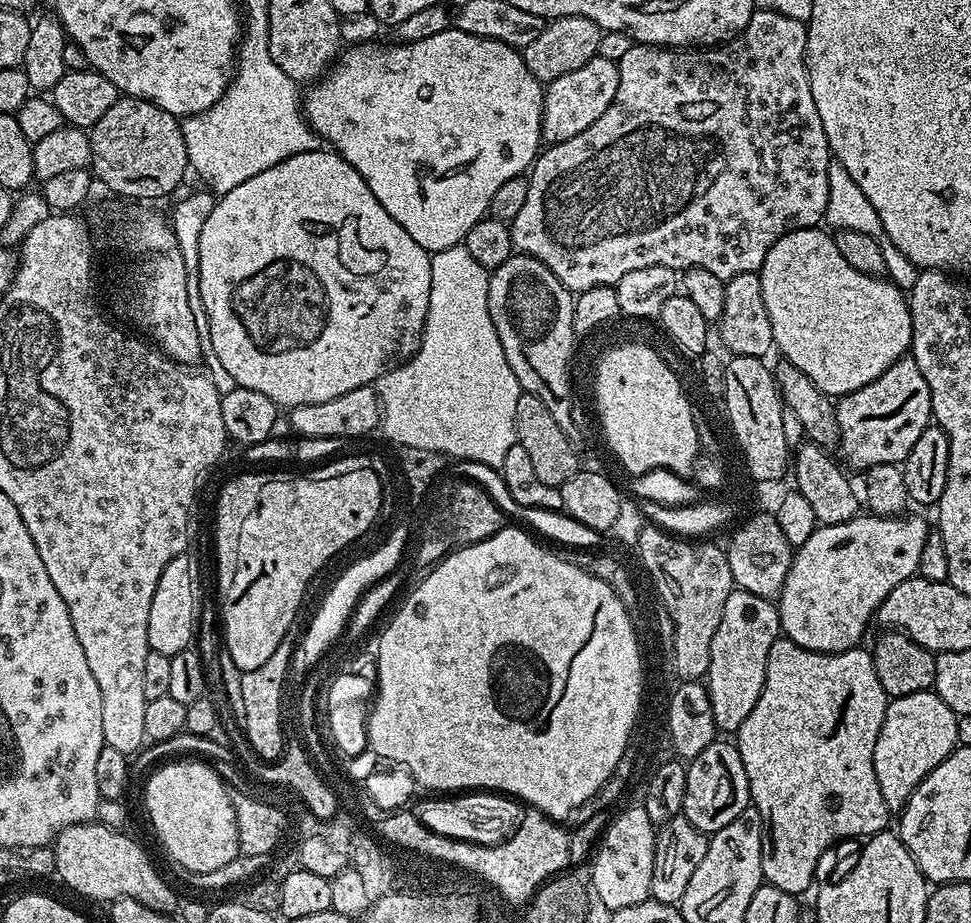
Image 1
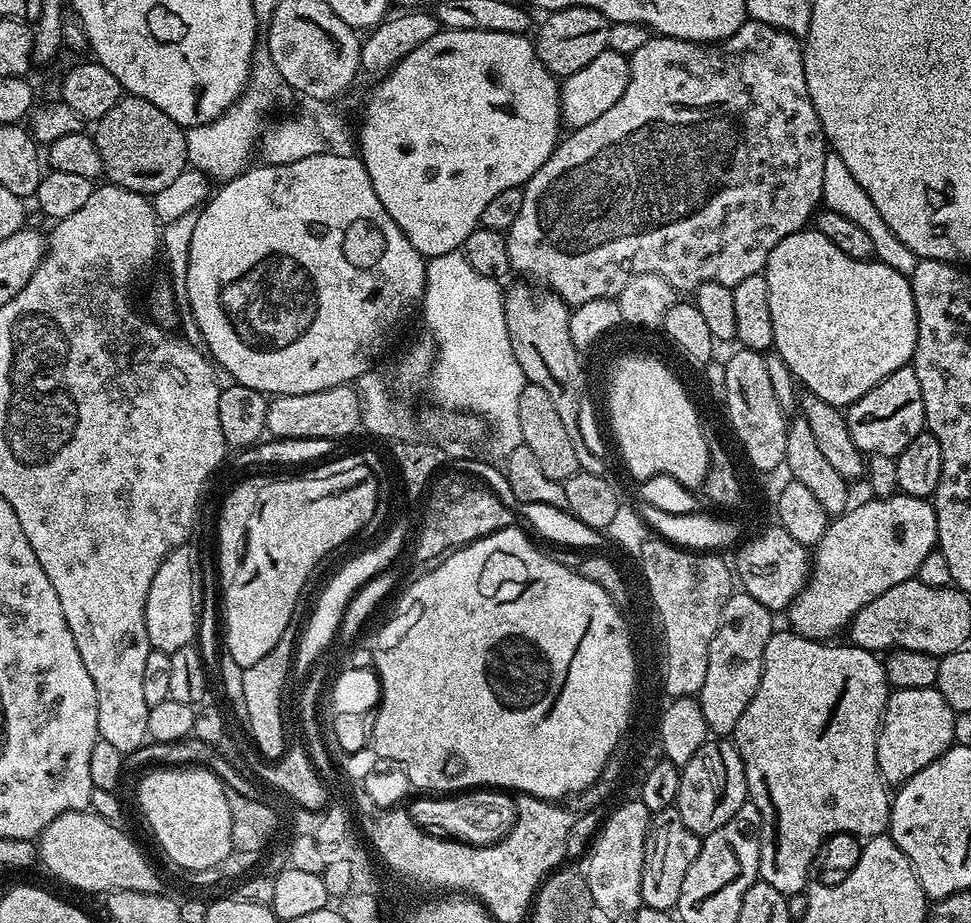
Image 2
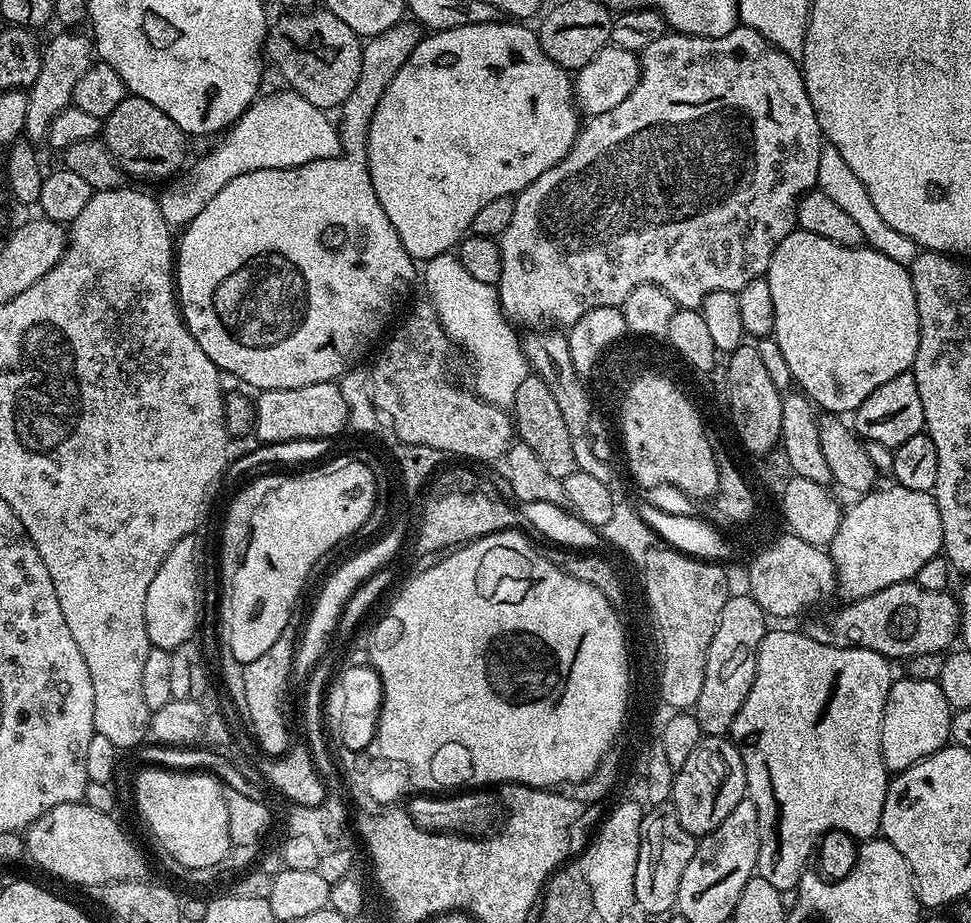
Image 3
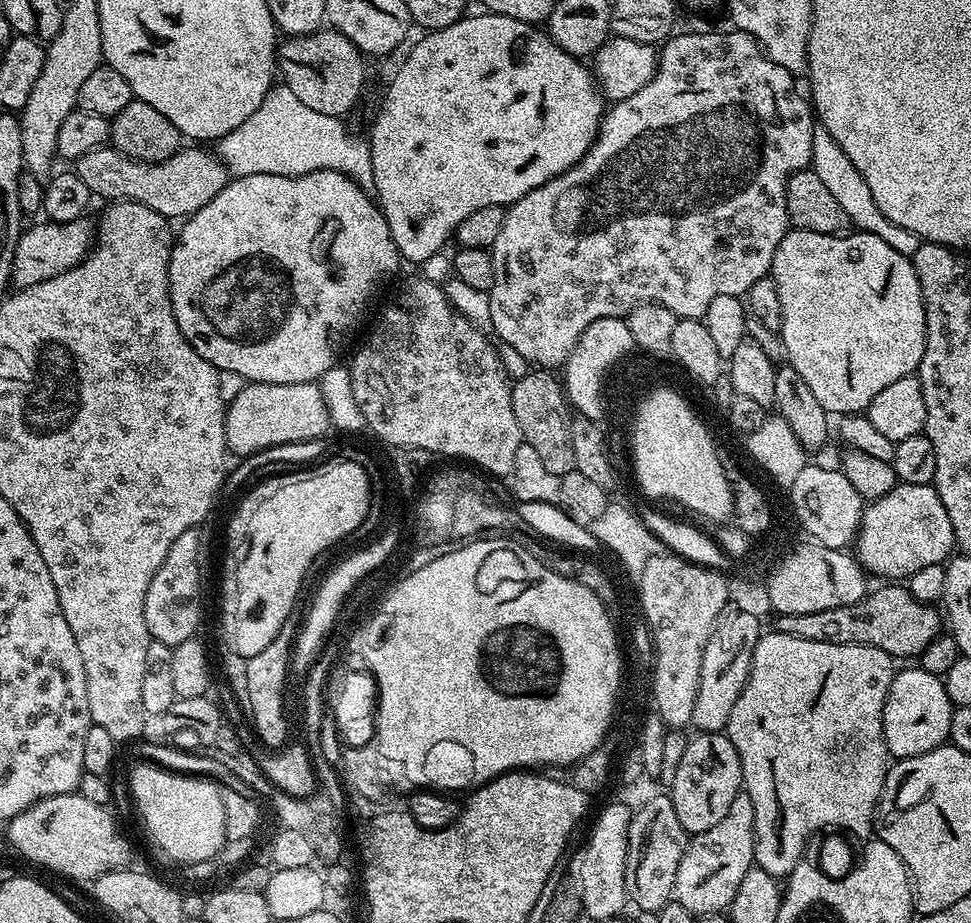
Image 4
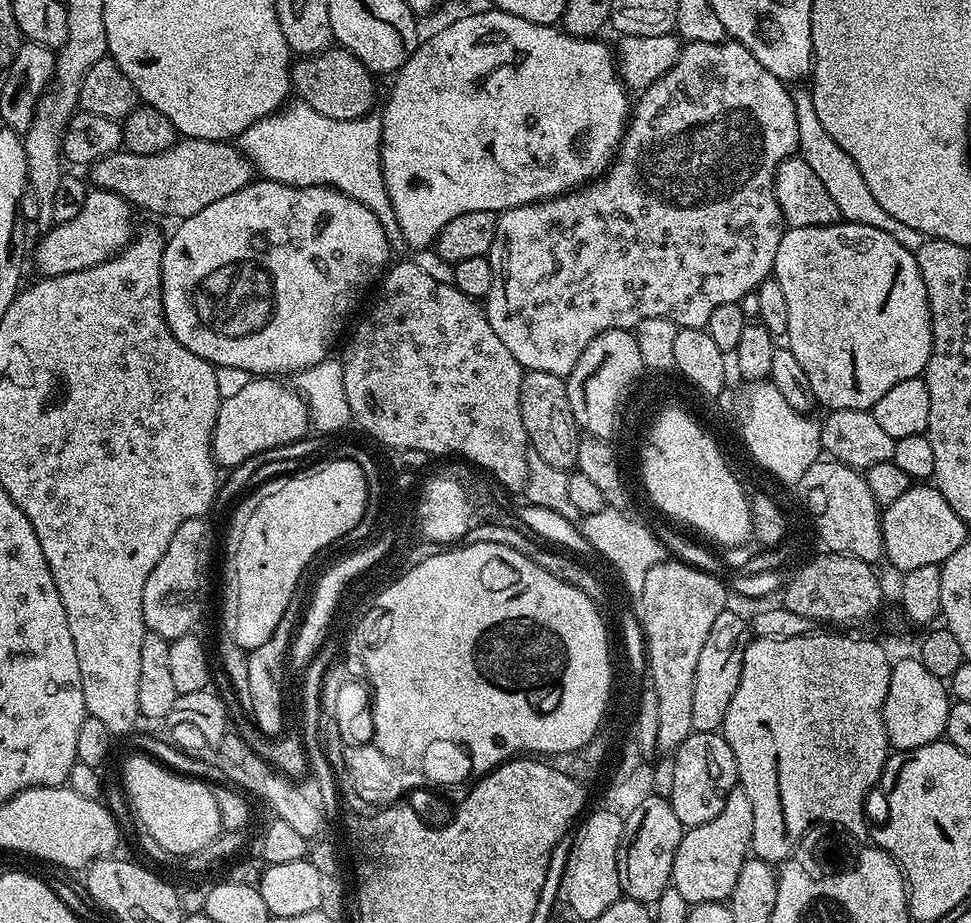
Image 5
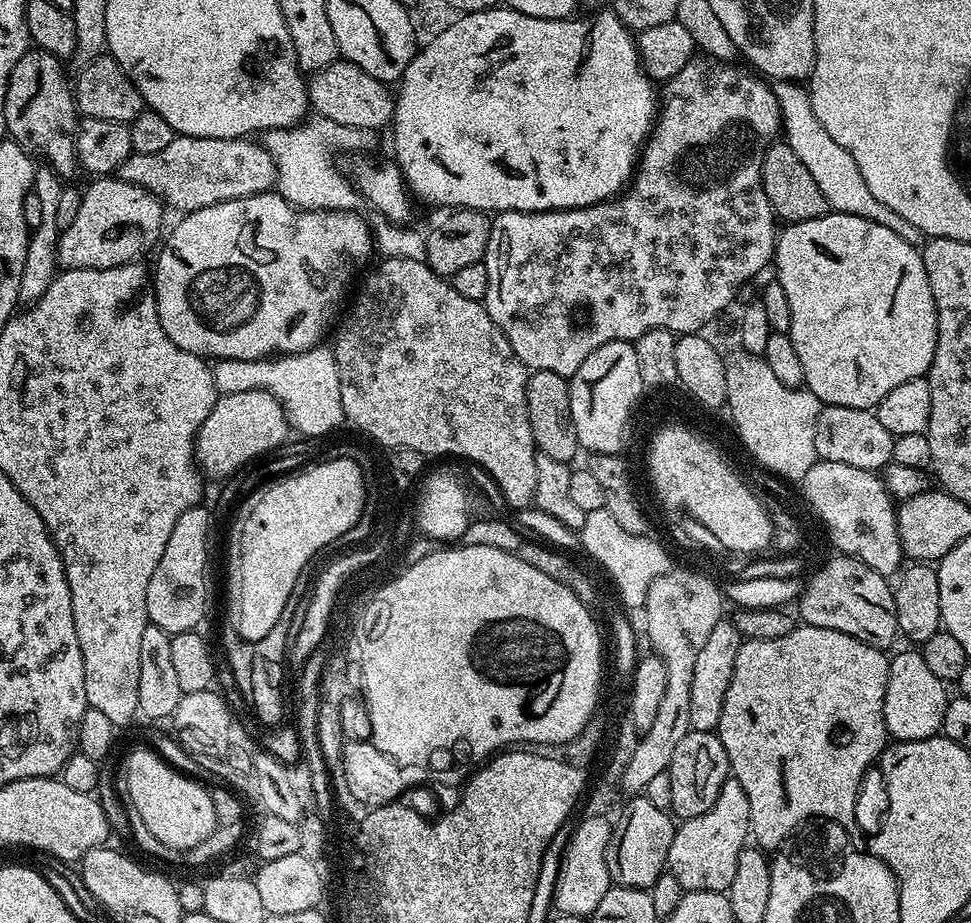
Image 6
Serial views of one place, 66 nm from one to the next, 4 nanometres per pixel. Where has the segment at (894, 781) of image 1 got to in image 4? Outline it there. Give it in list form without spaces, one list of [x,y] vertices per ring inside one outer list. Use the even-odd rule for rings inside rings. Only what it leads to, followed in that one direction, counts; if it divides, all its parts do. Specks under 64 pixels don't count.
[[[919,666],[904,669],[901,667],[890,682],[882,714],[889,757],[905,760],[941,748],[950,734],[953,707],[941,677],[930,674]]]

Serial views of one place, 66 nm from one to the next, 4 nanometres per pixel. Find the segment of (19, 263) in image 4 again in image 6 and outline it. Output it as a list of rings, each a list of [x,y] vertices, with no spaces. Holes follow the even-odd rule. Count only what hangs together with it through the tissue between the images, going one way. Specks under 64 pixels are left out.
[[[115,175],[101,176],[91,183],[88,189],[83,189],[74,222],[59,233],[56,245],[59,267],[113,268],[139,261],[140,255],[150,251],[160,236],[165,205],[142,186],[134,186]]]

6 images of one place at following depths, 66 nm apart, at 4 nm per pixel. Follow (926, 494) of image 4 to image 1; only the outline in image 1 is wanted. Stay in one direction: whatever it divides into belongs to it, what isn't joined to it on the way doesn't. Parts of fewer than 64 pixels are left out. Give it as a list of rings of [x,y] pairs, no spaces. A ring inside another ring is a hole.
[[[857,514],[850,522],[822,524],[792,553],[792,565],[778,597],[780,630],[798,646],[815,652],[845,652],[861,643],[876,608],[906,578],[917,575],[930,525],[920,516]]]

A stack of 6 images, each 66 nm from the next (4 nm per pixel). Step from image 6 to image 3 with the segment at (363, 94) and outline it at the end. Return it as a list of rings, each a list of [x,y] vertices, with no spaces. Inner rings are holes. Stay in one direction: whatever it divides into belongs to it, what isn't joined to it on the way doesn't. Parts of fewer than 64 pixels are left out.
[[[304,10],[299,14],[284,14],[280,21],[273,23],[268,29],[266,41],[266,56],[276,63],[278,71],[284,75],[289,89],[301,95],[302,98],[323,110],[339,109],[340,104],[350,98],[350,90],[358,82],[358,74],[362,66],[362,40],[356,35],[342,18],[338,18],[327,10]]]

